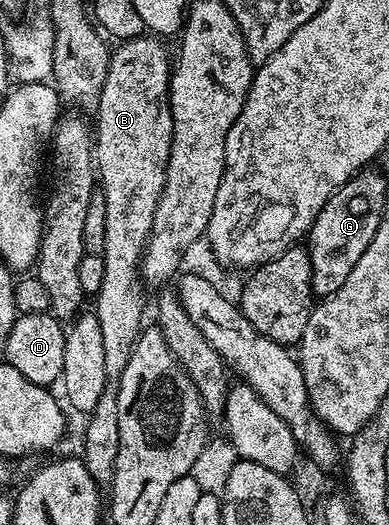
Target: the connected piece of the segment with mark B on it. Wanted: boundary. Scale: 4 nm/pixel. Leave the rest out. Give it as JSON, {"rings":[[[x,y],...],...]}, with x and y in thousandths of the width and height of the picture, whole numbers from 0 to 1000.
{"rings":[[[370,67],[303,80],[285,93],[270,166],[260,166],[254,206],[239,217],[239,297],[249,316],[249,345],[270,379],[270,470],[262,480],[270,524],[254,558],[239,566],[239,592],[260,619],[262,651],[270,653],[270,707],[285,722],[306,720],[321,707],[321,691],[332,691],[347,644],[362,632],[357,610],[368,604],[373,545],[362,533],[357,499],[368,495],[368,480],[393,432],[393,410],[424,356],[445,265],[434,183],[445,124],[442,118],[429,118],[429,93],[416,84],[427,86],[406,69]]]}

